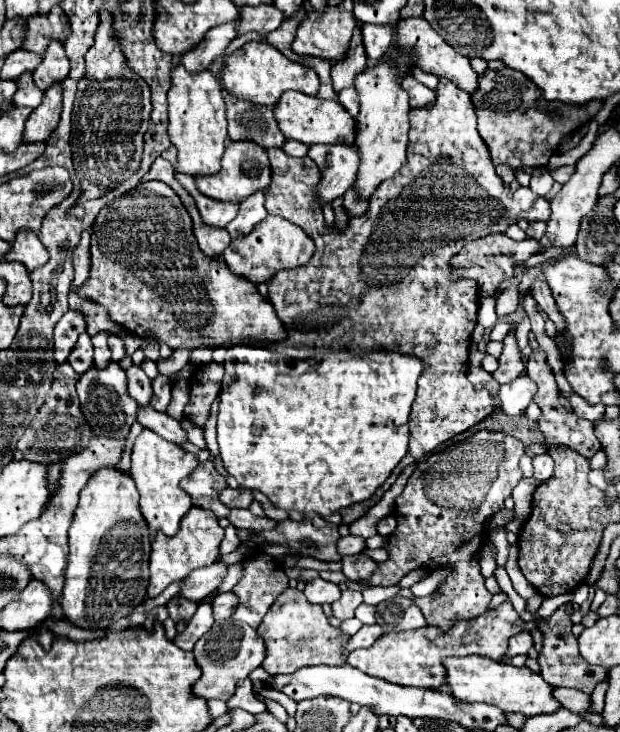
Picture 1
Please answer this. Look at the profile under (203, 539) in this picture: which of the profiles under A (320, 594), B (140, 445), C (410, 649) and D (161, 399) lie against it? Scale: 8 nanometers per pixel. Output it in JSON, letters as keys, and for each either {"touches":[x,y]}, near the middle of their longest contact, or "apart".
{"A":"apart","B":{"touches":[177,530]},"C":"apart","D":"apart"}

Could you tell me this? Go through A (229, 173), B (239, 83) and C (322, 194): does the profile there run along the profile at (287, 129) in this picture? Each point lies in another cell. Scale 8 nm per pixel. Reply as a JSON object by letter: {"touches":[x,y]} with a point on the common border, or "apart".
{"A":"apart","B":{"touches":[295,91]},"C":{"touches":[332,143]}}

